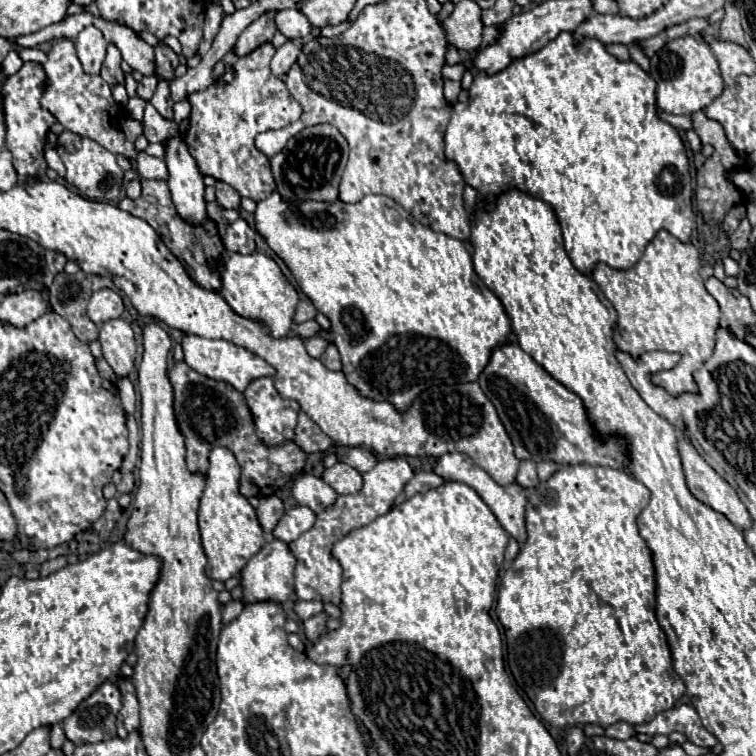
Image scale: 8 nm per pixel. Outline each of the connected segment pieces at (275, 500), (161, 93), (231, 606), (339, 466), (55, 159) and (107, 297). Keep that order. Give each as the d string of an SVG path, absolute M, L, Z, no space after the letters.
M276 495L262 497L256 513L258 513L258 521L260 521L264 533L270 535L274 531L274 527L278 525L278 521L282 519L282 515L284 515L284 503Z
M162 81L162 85L158 85L158 89L156 89L154 97L150 99L150 103L158 109L158 113L160 113L162 117L172 119L172 105L174 105L174 101L170 99L170 91L168 91L166 81Z
M232 599L230 603L226 603L226 605L224 605L224 611L222 611L222 621L224 621L224 623L230 623L232 619L236 619L236 617L240 615L240 611L242 611L242 609L244 609L244 603L242 603L240 599L236 599L236 601Z
M336 463L334 467L326 469L322 479L338 493L338 495L350 495L350 493L358 493L362 489L362 475L352 469L346 463Z
M46 149L46 151L44 151L44 159L46 159L48 167L50 167L50 169L54 169L60 177L64 177L64 175L66 175L66 169L64 169L64 165L62 165L62 161L60 161L60 157L58 157L56 149Z
M100 289L92 295L88 303L88 317L96 323L102 325L104 321L120 317L124 311L122 297L114 289Z

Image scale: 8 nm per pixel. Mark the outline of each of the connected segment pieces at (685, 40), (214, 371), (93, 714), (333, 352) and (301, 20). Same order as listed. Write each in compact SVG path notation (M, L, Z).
M678 37L668 41L652 59L650 59L650 75L658 83L656 99L658 107L666 113L674 115L692 115L708 107L714 99L722 95L724 81L720 77L718 61L710 47L696 37Z
M186 335L182 341L184 347L184 361L198 373L210 377L210 379L218 379L224 383L230 383L236 391L244 391L248 387L250 381L258 379L258 377L272 377L276 373L276 369L272 365L268 365L262 357L258 357L256 353L238 347L234 343L228 341L216 341L216 339L206 339L206 337L198 337L198 335Z
M106 681L62 721L62 729L74 745L100 743L116 735L116 715L120 707L122 699L118 687Z
M328 345L328 347L326 347L326 351L324 351L324 355L320 357L320 361L322 361L322 365L324 365L326 369L330 369L330 371L340 371L340 369L342 369L340 357L338 357L338 349L336 349L334 345Z
M284 9L276 13L276 27L288 39L304 39L312 33L312 23L300 9Z

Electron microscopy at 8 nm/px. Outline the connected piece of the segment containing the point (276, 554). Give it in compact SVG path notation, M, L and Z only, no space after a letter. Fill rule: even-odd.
M272 539L242 569L242 581L240 581L244 587L242 601L246 603L246 601L272 599L276 603L284 603L288 595L294 591L294 567L296 567L296 555L292 553L290 545L286 541Z

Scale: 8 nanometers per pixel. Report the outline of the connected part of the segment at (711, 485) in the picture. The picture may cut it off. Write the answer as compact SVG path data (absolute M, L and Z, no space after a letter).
M680 435L680 457L684 465L684 475L690 481L690 493L702 501L704 505L710 505L714 511L728 517L728 521L738 529L748 529L752 525L750 513L738 499L736 491L724 481L700 455L698 451Z

